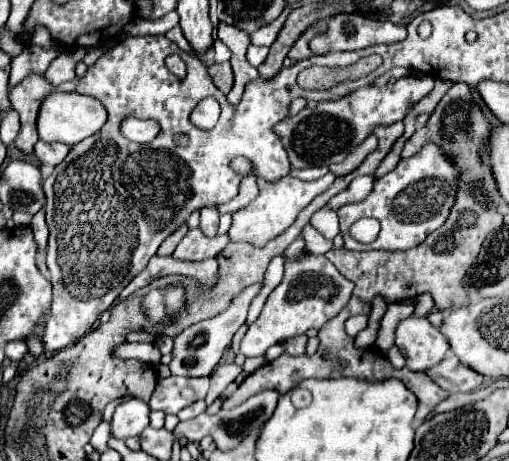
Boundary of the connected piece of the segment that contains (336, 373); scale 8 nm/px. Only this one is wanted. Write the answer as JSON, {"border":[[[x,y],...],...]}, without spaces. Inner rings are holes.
{"border":[[[351,298],[349,304],[331,322],[327,322],[325,328],[319,330],[319,342],[321,344],[319,344],[317,354],[313,354],[313,356],[289,356],[289,354],[283,353],[283,356],[273,360],[273,364],[267,362],[263,368],[255,370],[253,374],[249,374],[245,378],[245,382],[233,392],[233,396],[225,400],[223,408],[227,408],[227,410],[235,408],[241,402],[245,402],[247,398],[251,398],[253,394],[259,394],[263,390],[277,390],[277,392],[285,394],[291,388],[295,388],[301,380],[307,380],[307,378],[361,378],[361,380],[377,380],[377,382],[383,382],[383,380],[389,380],[389,378],[397,378],[397,380],[401,380],[407,386],[407,390],[411,390],[415,394],[415,398],[417,398],[415,424],[421,424],[425,420],[425,416],[431,414],[433,406],[447,398],[447,392],[437,388],[437,384],[429,376],[425,376],[423,372],[413,372],[411,374],[407,368],[405,370],[395,370],[391,366],[391,362],[385,356],[379,356],[373,348],[367,348],[367,350],[357,350],[355,348],[353,338],[347,336],[343,324],[353,314],[369,314],[369,312],[371,312],[371,304],[369,302],[363,302],[359,298]],[[423,386],[427,386],[427,390],[423,390]],[[423,392],[429,392],[429,394],[423,394]]]}

